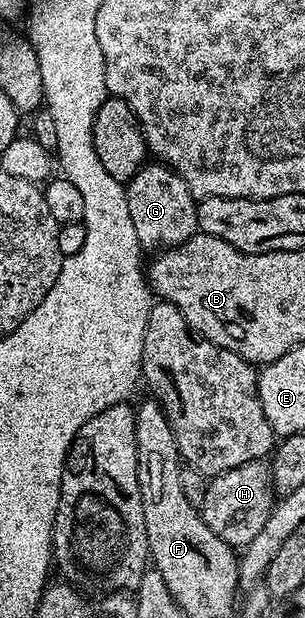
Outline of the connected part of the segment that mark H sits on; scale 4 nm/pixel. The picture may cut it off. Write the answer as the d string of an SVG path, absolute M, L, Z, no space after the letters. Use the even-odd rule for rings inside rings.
M268 462L244 463L235 469L227 469L222 475L214 475L208 480L206 497L199 508L201 519L228 547L243 549L255 541L259 529L267 521L275 502L271 490L271 467Z

